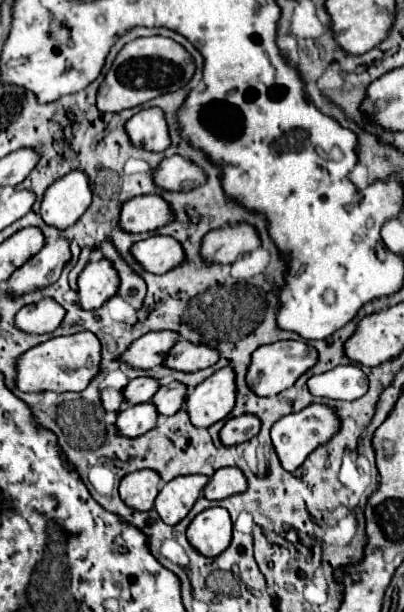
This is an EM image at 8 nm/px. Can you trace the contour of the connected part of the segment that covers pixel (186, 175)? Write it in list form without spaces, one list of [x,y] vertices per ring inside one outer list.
[[[180,155],[166,157],[154,173],[154,183],[168,191],[190,191],[194,187],[200,187],[206,179],[208,177],[200,165]]]

